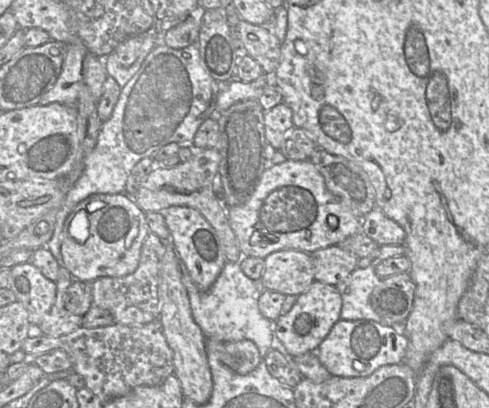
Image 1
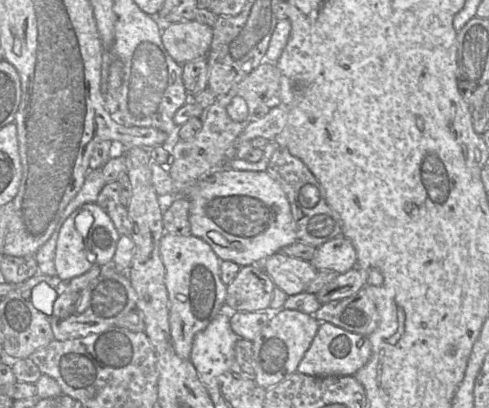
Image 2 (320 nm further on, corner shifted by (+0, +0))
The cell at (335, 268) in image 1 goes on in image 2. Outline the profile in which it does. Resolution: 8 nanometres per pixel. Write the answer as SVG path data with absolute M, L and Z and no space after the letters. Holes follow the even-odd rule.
M282 252L274 253L260 265L275 287L284 291L287 296L303 292L318 273L310 261L291 257Z

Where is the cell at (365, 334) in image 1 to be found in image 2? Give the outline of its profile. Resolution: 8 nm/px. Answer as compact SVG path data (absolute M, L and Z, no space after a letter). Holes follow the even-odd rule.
M320 322L318 331L296 371L310 376L352 376L367 363L371 353L372 347L367 336L349 332L330 322Z

